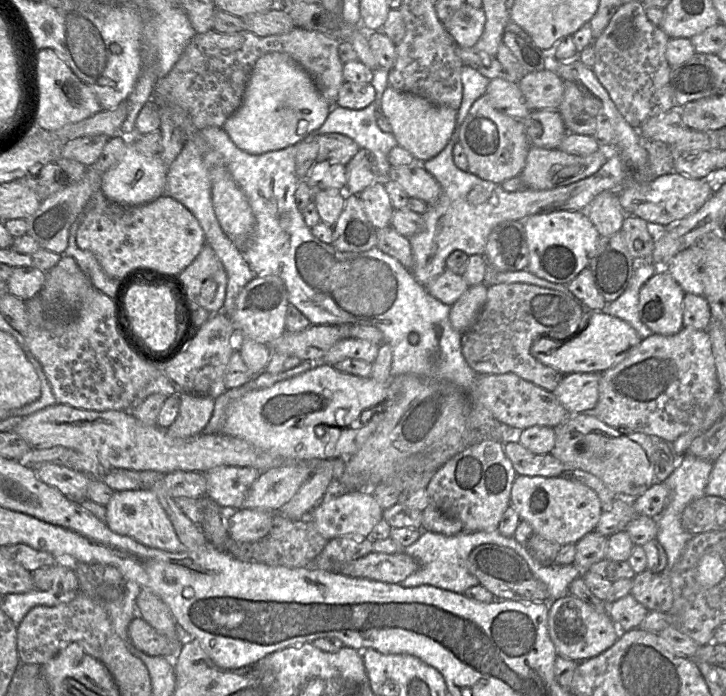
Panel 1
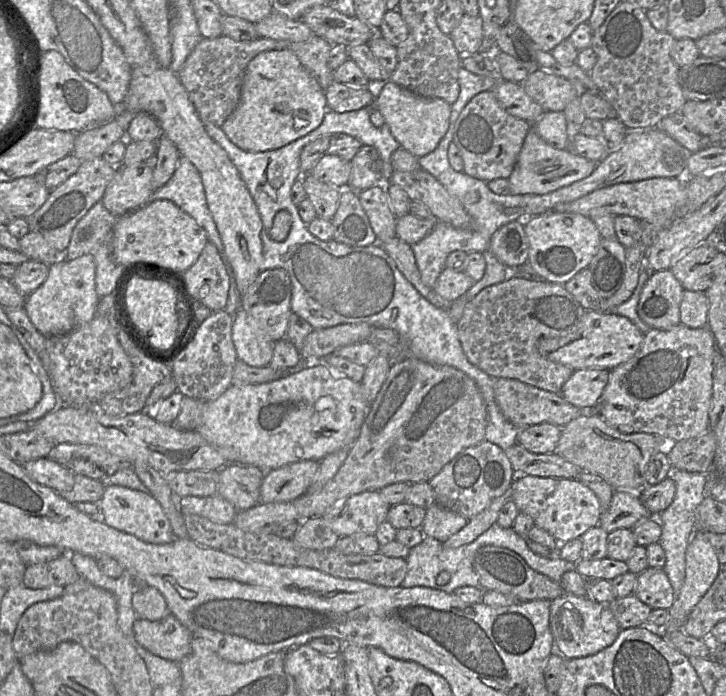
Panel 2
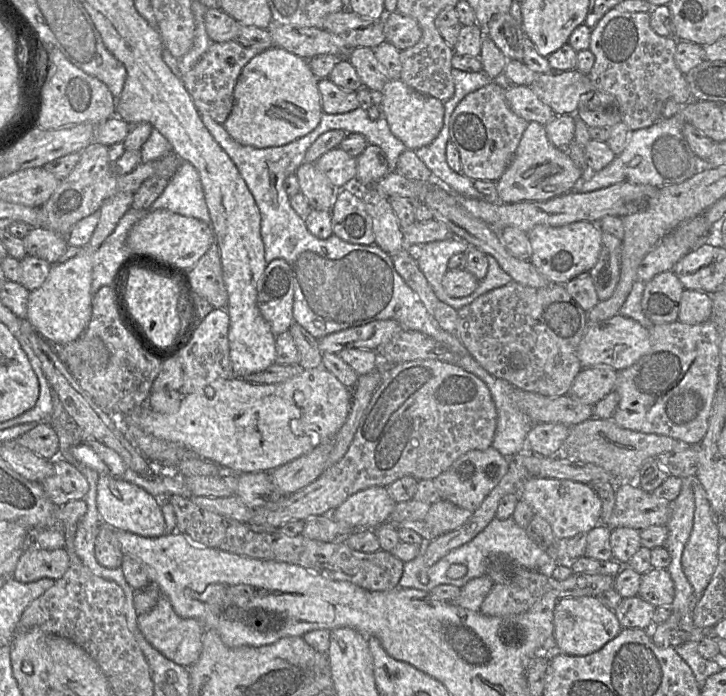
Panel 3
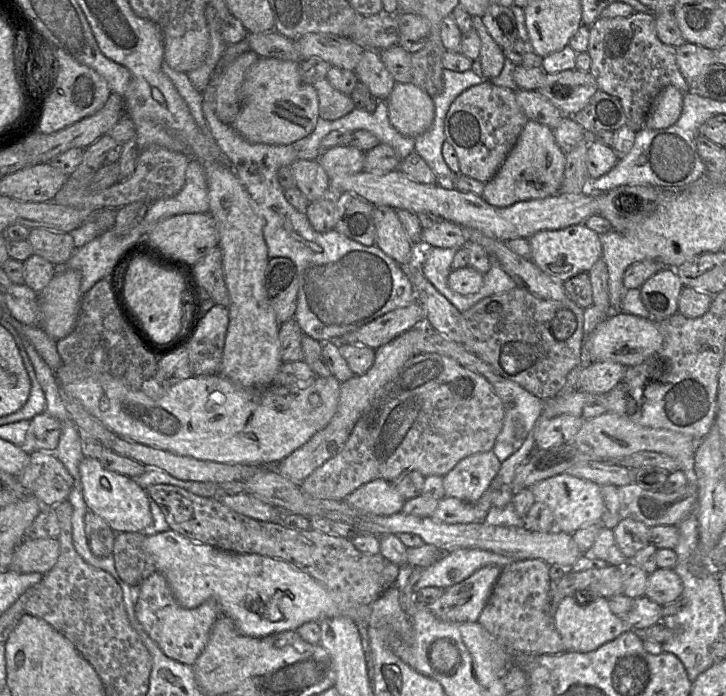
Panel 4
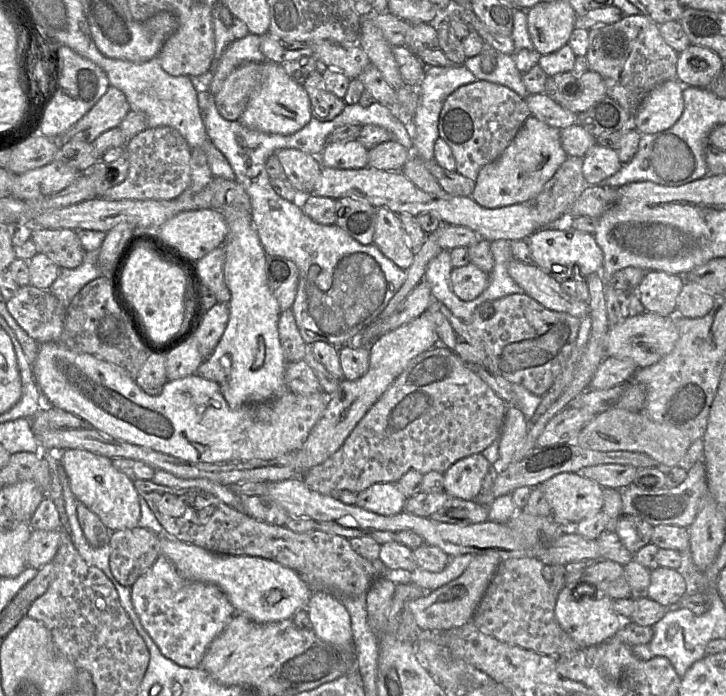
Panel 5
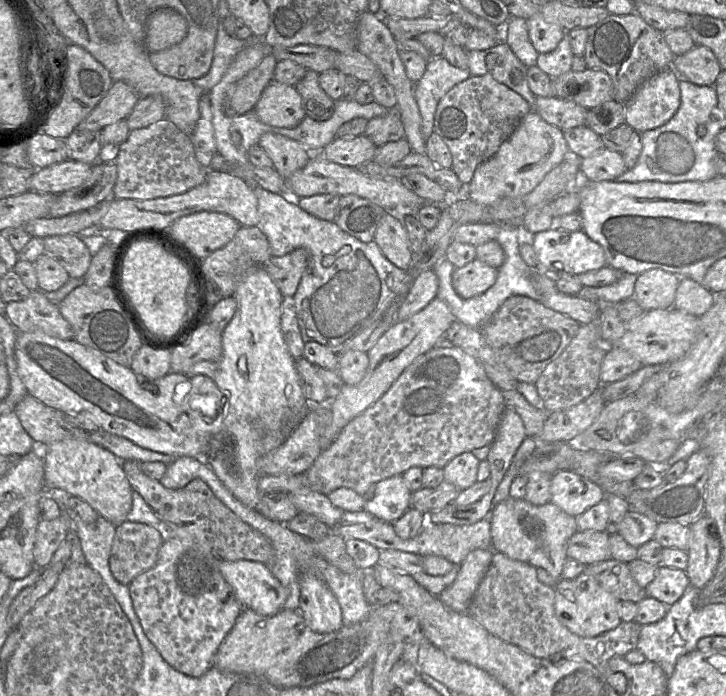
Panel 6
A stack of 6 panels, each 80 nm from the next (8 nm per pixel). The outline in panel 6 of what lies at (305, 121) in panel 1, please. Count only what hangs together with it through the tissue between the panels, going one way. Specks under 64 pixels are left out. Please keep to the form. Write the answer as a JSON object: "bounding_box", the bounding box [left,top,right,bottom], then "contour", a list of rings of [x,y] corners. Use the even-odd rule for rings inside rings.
{"bounding_box":[253,81,305,127],"contour":[[[271,81],[262,91],[253,111],[264,124],[296,127],[305,117],[302,98],[295,86]]]}

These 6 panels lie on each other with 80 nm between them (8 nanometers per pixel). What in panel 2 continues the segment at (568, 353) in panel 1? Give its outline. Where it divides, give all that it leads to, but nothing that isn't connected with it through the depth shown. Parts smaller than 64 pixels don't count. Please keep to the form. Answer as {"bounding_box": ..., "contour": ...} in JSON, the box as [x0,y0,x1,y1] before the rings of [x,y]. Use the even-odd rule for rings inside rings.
{"bounding_box":[539,310,644,370],"contour":[[[599,310],[586,311],[577,328],[565,337],[558,338],[577,338],[577,345],[568,343],[549,352],[551,342],[545,347],[539,347],[540,351],[546,351],[544,354],[549,360],[566,365],[574,370],[585,368],[604,368],[611,370],[616,366],[630,360],[640,348],[644,333],[632,323],[627,317],[618,315],[614,312],[602,312]]]}

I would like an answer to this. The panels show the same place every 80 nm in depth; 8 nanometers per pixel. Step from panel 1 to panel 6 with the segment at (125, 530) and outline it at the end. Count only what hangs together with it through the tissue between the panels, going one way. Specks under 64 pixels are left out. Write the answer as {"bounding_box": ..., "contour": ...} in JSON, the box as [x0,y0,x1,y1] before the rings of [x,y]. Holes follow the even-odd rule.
{"bounding_box":[40,439,133,526],"contour":[[[69,439],[40,447],[44,463],[44,492],[60,489],[86,501],[115,526],[127,520],[132,508],[133,489],[121,461],[106,448],[90,441]]]}

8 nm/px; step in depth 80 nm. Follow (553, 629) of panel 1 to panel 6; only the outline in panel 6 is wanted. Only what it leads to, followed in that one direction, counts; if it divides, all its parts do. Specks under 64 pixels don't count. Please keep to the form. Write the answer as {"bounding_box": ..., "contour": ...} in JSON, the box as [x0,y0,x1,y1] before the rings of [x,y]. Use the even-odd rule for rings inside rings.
{"bounding_box":[554,572,622,638],"contour":[[[583,572],[575,578],[559,580],[555,585],[554,610],[559,621],[572,633],[591,638],[616,628],[622,621],[617,604],[619,600],[594,577]]]}

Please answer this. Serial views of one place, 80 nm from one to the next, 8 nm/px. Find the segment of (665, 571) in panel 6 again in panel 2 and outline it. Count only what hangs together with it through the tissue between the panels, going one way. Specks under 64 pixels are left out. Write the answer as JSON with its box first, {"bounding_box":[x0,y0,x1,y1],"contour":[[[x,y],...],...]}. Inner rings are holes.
{"bounding_box":[634,567,675,610],"contour":[[[648,567],[637,575],[634,595],[652,609],[669,610],[675,593],[663,568]]]}

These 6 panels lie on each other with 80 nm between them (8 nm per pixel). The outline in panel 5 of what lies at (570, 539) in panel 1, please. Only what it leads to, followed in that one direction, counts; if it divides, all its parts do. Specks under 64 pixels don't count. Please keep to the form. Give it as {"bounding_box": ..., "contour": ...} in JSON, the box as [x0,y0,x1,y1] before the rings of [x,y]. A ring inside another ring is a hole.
{"bounding_box":[539,473,604,529],"contour":[[[578,473],[557,474],[539,487],[550,504],[552,517],[566,529],[595,515],[604,505],[603,487]]]}

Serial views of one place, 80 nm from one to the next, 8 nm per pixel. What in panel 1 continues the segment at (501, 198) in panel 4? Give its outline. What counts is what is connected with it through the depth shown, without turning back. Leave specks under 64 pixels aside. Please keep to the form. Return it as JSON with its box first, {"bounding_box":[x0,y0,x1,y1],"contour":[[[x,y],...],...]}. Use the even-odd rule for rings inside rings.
{"bounding_box":[520,146,608,190],"contour":[[[531,146],[525,166],[520,173],[524,188],[549,190],[567,186],[595,174],[607,161],[608,150],[599,149],[587,156],[576,156],[565,153],[560,149],[544,149]]]}

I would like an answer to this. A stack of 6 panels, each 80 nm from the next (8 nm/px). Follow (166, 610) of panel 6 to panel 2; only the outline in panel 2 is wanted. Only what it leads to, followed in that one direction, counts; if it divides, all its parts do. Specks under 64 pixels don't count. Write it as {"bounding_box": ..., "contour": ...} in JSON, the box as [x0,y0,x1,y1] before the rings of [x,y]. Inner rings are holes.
{"bounding_box":[133,613,191,663],"contour":[[[171,613],[158,621],[137,618],[133,624],[136,641],[152,654],[179,663],[191,652],[191,632]]]}

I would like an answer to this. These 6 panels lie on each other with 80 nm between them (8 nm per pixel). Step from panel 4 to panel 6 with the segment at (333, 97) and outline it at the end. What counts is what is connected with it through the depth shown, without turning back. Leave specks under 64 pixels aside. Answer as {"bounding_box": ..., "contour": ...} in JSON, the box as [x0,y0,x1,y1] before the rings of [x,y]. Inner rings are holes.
{"bounding_box":[295,70,335,121],"contour":[[[307,70],[295,88],[301,95],[306,116],[316,121],[324,121],[333,115],[335,101],[320,86],[317,72]]]}

